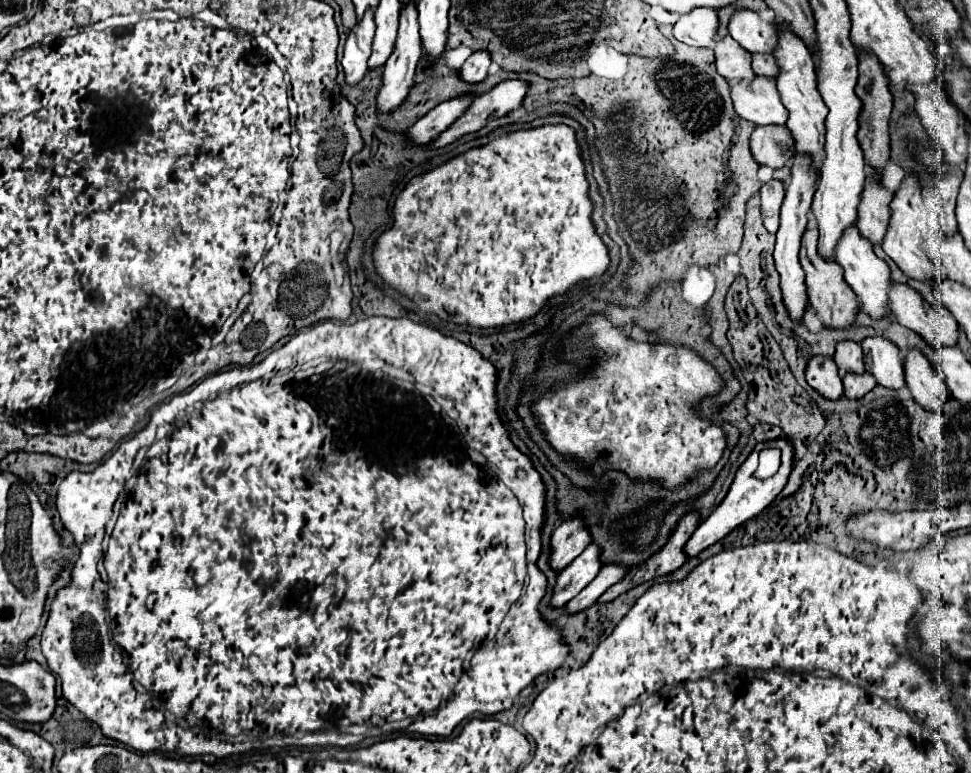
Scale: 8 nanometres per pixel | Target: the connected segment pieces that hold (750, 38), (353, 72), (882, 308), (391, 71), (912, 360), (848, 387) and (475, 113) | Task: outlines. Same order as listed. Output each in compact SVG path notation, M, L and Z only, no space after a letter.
M746 7L732 13L728 31L750 53L770 53L776 45L774 25L760 19L756 11L748 11Z
M368 11L360 23L352 27L348 33L346 45L344 45L344 57L342 57L342 67L346 73L346 83L358 83L366 69L368 69L368 57L370 57L370 45L374 37L374 13Z
M856 225L844 229L842 239L834 247L834 257L842 265L844 279L848 281L852 291L858 295L864 311L874 319L884 317L886 313L890 313L890 309L888 309L888 287L890 287L890 281L892 281L890 269L882 259L878 259L874 255L872 243L868 243L868 239L864 239L860 235L860 231L856 231Z
M416 3L404 5L400 9L400 27L398 27L398 37L396 37L396 47L392 51L392 55L388 57L386 65L384 65L384 77L382 77L382 89L378 93L378 111L380 113L390 113L396 107L400 107L404 103L404 99L410 93L410 87L414 85L414 71L420 59L420 49L422 49L422 39L418 35L418 11L416 11Z
M910 349L904 353L904 379L912 397L926 411L942 413L942 407L948 399L946 383L942 373L924 357L922 351Z
M864 371L864 375L846 373L842 381L844 381L844 393L852 399L862 397L876 387L876 379L872 379L872 375L868 375L868 371Z
M506 79L506 81L498 83L488 93L480 95L480 99L476 99L470 105L470 109L460 119L456 119L456 123L452 123L432 143L432 147L448 145L448 143L456 141L458 137L462 137L466 133L474 133L474 131L482 129L490 119L502 117L508 111L518 109L520 103L524 101L526 93L528 93L528 81L522 81L522 79Z

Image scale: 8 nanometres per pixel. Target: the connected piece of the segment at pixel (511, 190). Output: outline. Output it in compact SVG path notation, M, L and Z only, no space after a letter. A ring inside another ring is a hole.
M564 123L558 125L540 125L536 129L520 129L512 131L508 135L500 135L494 141L472 147L466 153L430 169L422 175L416 175L408 181L402 193L398 193L394 203L394 225L390 231L384 231L372 247L372 261L376 273L382 277L384 285L396 289L400 295L412 299L422 313L434 313L442 321L450 321L456 325L474 325L474 327L502 327L512 323L522 323L526 319L532 319L540 313L540 309L546 305L546 301L554 295L562 295L572 285L600 277L608 271L610 265L610 253L608 245L602 241L602 237L596 233L596 227L592 223L592 211L594 203L588 197L588 181L586 181L586 165L582 159L582 149L576 137L576 131ZM494 233L498 233L498 239L490 239Z

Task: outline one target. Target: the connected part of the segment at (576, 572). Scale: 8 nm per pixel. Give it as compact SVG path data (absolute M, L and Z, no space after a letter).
M590 543L582 555L578 555L560 575L556 581L556 589L554 589L554 597L552 597L552 605L566 605L572 597L576 597L580 593L580 589L584 589L592 577L598 575L602 561L600 561L600 545Z

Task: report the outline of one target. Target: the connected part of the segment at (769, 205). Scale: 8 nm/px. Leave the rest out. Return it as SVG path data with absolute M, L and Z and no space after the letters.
M778 179L768 181L766 185L760 187L760 197L762 197L762 219L764 227L770 233L776 233L778 229L778 211L784 199L784 183Z

